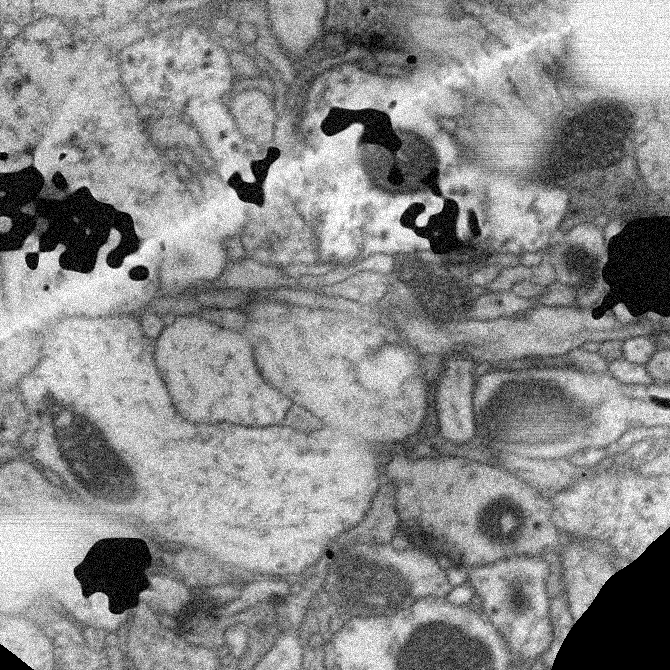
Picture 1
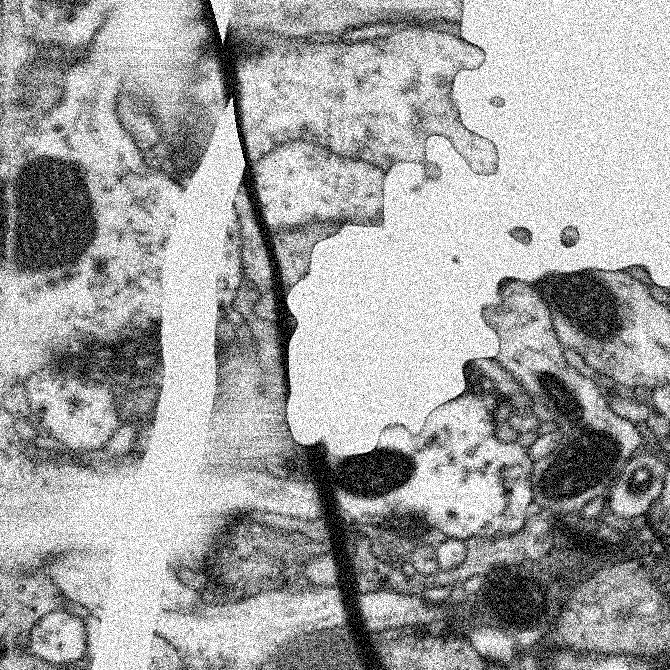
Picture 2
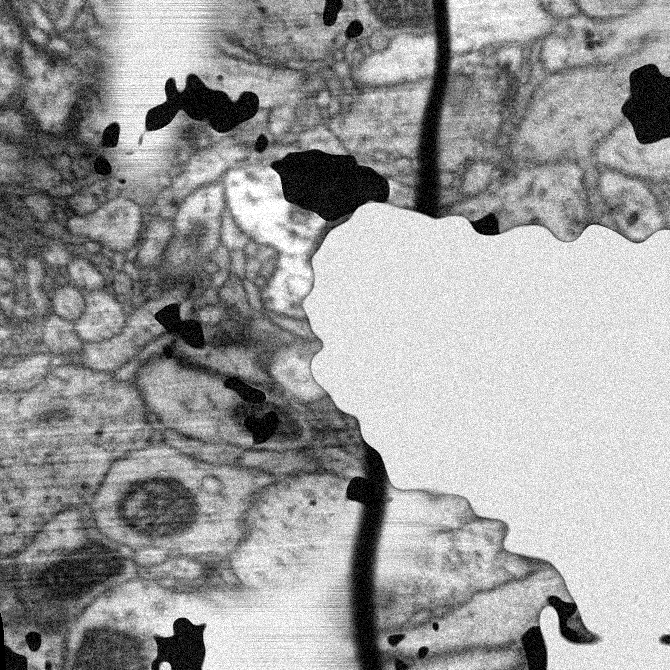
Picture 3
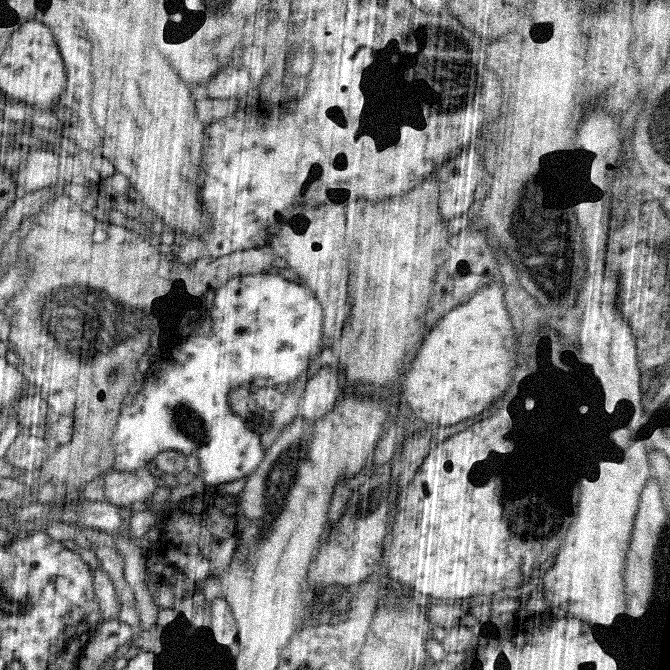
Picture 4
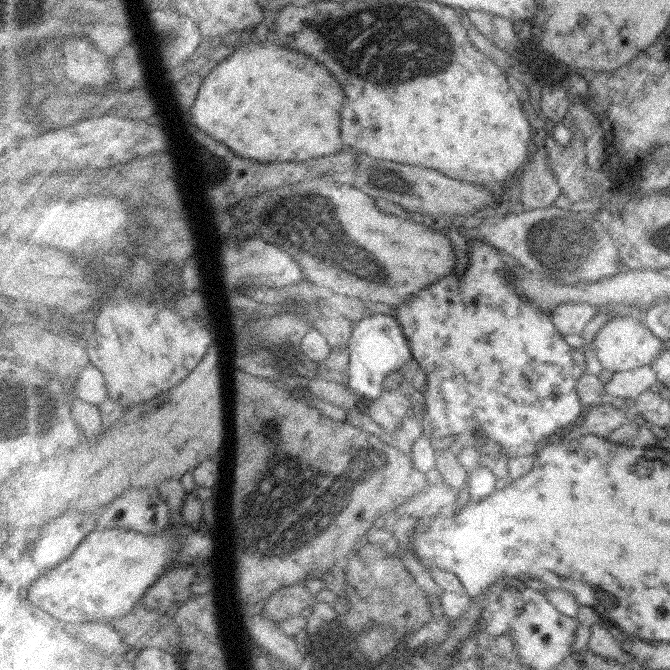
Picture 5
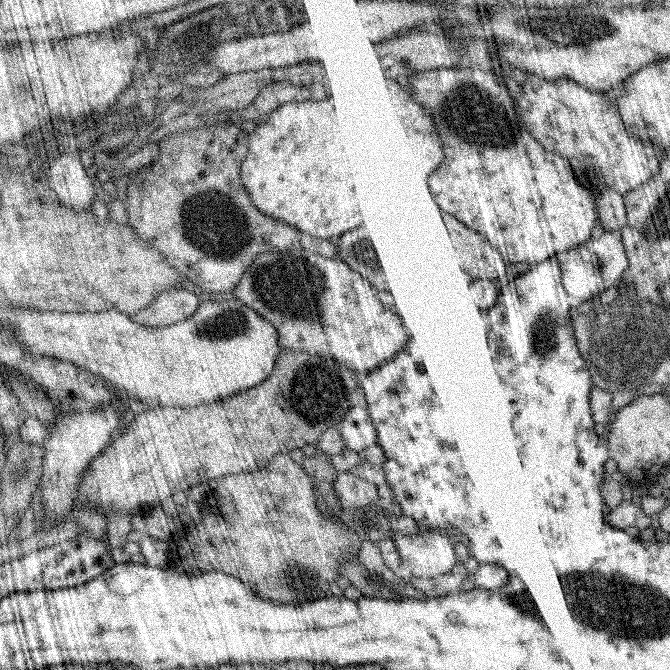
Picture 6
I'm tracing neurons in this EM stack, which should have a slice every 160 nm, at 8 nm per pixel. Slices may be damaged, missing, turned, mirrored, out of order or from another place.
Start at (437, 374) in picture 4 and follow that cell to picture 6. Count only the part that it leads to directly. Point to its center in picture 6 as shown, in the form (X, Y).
(316, 165)

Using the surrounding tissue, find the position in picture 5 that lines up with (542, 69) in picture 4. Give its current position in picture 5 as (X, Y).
(15, 82)

